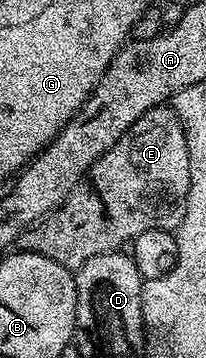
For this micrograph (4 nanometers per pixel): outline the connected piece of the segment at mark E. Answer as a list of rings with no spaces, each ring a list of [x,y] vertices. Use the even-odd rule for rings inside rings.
[[[171,105],[156,106],[147,110],[105,154],[86,172],[86,176],[70,192],[67,200],[40,222],[20,233],[20,250],[29,250],[38,256],[50,256],[67,270],[75,272],[102,252],[114,252],[127,247],[147,230],[175,231],[186,212],[186,196],[190,192],[190,152],[186,132],[180,117]]]

